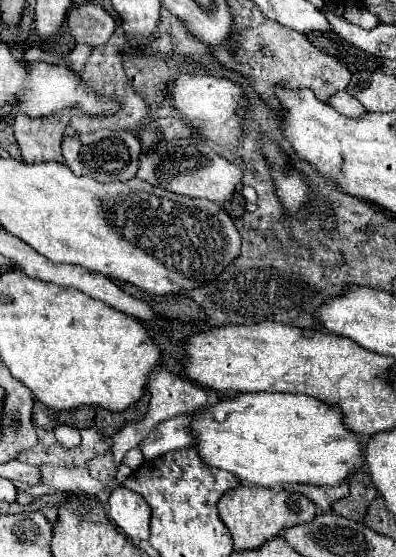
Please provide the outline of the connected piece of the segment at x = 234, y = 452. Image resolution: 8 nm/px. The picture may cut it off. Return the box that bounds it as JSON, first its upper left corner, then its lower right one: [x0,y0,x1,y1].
[193,393,365,487]

